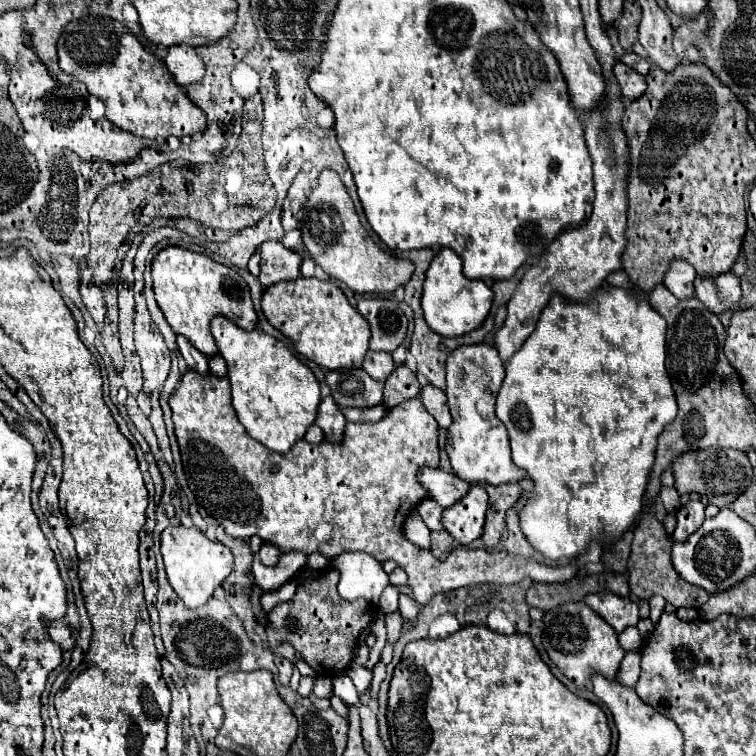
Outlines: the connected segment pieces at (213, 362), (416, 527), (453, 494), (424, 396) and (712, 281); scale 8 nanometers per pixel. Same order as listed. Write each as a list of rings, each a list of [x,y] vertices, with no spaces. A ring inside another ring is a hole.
[[[219,354],[211,356],[209,358],[209,372],[215,374],[215,376],[225,376],[227,374],[227,366],[225,366],[225,360],[219,358]]]
[[[419,516],[407,520],[403,534],[405,534],[407,540],[413,542],[415,546],[419,546],[419,548],[427,548],[427,550],[431,548],[431,542],[429,542],[431,532],[429,532],[429,528],[423,524],[423,520],[421,520]]]
[[[427,466],[419,468],[417,480],[419,484],[423,484],[427,498],[435,500],[443,508],[449,508],[455,502],[459,502],[471,486],[469,482],[457,478],[455,474],[443,472],[441,468],[427,468]]]
[[[427,384],[421,394],[419,394],[419,400],[421,404],[425,406],[425,410],[437,420],[439,428],[449,428],[451,426],[451,414],[449,414],[449,408],[447,408],[447,398],[445,398],[445,392]]]
[[[731,272],[721,274],[717,278],[697,276],[695,292],[697,292],[697,298],[705,304],[705,308],[711,308],[715,316],[721,316],[727,310],[735,310],[741,300],[739,278]]]

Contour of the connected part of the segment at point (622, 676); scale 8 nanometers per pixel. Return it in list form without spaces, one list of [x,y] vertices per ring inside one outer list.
[[[627,652],[623,662],[621,662],[619,674],[617,674],[617,682],[621,682],[623,686],[635,688],[637,680],[639,680],[639,654],[637,652]]]

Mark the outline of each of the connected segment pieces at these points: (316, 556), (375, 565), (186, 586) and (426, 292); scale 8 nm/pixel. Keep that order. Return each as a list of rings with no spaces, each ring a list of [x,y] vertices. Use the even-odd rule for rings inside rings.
[[[313,552],[313,554],[309,554],[307,564],[309,564],[309,566],[311,566],[311,568],[314,570],[323,570],[326,569],[329,564],[331,564],[331,560],[329,560],[327,556],[319,554],[319,552]]]
[[[343,552],[333,558],[333,566],[339,570],[339,596],[343,600],[365,598],[377,606],[381,592],[389,586],[389,576],[379,560],[363,552]],[[381,572],[381,576],[379,576]]]
[[[171,526],[161,532],[161,554],[165,560],[167,580],[179,598],[185,602],[187,608],[203,606],[217,586],[231,574],[233,570],[233,554],[221,542],[209,540],[199,528],[185,528],[185,526]]]
[[[443,248],[435,260],[431,262],[425,278],[425,288],[423,288],[423,314],[425,322],[433,332],[439,332],[441,336],[463,336],[475,328],[479,328],[489,314],[493,302],[493,292],[491,288],[481,282],[481,280],[469,280],[463,276],[463,262],[461,258],[451,250]]]

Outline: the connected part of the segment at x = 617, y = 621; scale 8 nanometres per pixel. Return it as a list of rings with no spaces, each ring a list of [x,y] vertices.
[[[613,592],[589,594],[585,598],[585,604],[591,606],[599,616],[603,616],[603,620],[607,620],[607,624],[611,624],[611,628],[617,634],[629,626],[637,626],[637,622],[639,622],[637,604],[631,602],[629,598],[621,598]]]

